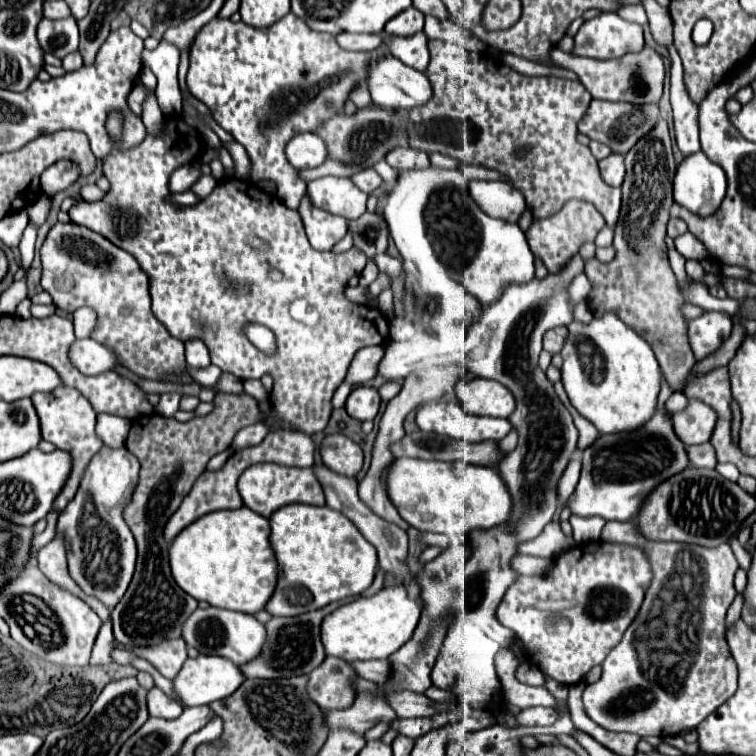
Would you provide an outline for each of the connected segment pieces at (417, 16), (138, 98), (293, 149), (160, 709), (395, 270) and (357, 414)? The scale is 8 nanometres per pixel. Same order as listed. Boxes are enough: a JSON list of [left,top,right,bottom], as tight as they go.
[[383,7,423,37],[127,85,147,115],[287,133,329,169],[147,687,183,719],[373,253,403,283],[345,385,381,421]]

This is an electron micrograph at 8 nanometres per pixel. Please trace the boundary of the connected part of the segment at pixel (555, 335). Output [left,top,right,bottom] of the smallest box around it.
[543,326,567,355]

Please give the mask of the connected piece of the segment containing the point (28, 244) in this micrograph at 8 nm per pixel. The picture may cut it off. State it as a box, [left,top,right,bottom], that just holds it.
[19,223,37,269]

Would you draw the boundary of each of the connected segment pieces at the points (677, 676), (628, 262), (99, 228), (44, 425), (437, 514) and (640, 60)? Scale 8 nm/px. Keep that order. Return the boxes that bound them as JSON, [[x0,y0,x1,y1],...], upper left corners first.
[[585,521,739,737],[585,119,693,391],[69,111,387,435],[31,387,103,511],[387,459,511,535],[551,45,665,105]]

